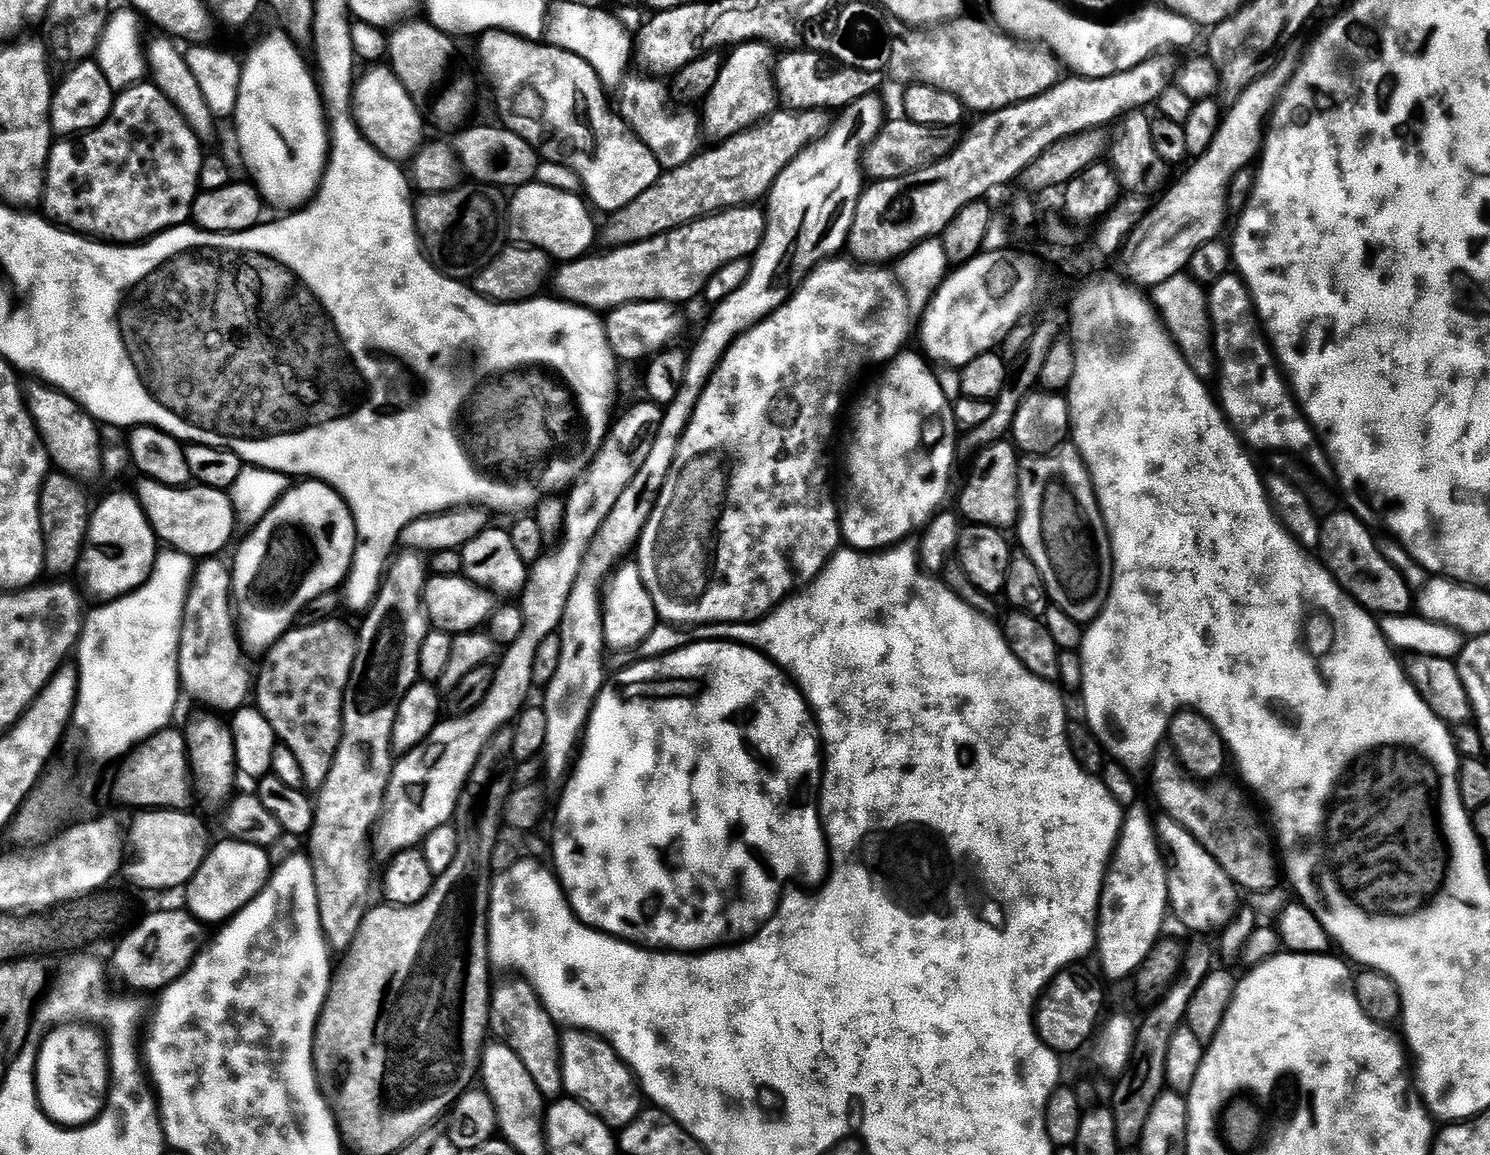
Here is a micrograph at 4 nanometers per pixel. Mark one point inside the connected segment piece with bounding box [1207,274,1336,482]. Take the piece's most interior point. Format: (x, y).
(1255, 395)

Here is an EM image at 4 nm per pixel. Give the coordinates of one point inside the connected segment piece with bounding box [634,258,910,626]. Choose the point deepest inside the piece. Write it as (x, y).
(743, 513)

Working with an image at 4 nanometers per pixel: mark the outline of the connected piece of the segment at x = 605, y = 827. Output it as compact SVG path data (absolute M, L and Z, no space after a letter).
M697 640L695 644L687 644L676 652L659 656L657 660L633 662L619 670L620 688L612 682L605 683L592 708L582 740L582 751L571 773L572 781L565 786L560 809L556 812L552 856L556 859L554 871L568 898L568 905L580 922L589 928L649 950L699 954L750 940L775 914L786 888L784 883L795 878L796 860L792 856L829 859L818 807L822 741L814 713L795 683L763 652L757 652L746 644L727 640Z

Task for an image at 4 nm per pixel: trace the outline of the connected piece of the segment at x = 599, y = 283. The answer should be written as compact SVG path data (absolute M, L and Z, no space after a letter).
M756 206L726 208L691 220L681 228L669 228L660 236L639 240L636 244L613 247L605 256L589 254L559 265L554 276L556 288L569 304L580 304L593 310L611 310L623 304L643 300L665 300L684 306L687 300L699 297L706 282L726 262L755 256L764 237L763 211Z

